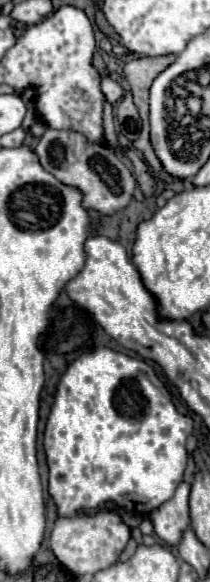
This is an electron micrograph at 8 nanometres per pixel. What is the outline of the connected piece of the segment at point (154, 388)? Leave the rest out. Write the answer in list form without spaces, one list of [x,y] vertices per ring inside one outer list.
[[[96,348],[92,352],[82,354],[72,364],[68,364],[66,372],[62,374],[62,378],[58,382],[54,404],[52,404],[46,432],[44,432],[44,450],[46,450],[46,458],[48,458],[48,470],[50,470],[48,492],[56,504],[58,516],[70,518],[70,516],[78,514],[80,510],[98,510],[104,502],[138,502],[138,514],[148,514],[148,512],[156,510],[158,506],[162,506],[166,500],[172,498],[176,486],[182,482],[182,476],[186,470],[186,458],[188,458],[186,438],[190,432],[192,432],[192,418],[184,416],[176,410],[176,406],[172,404],[168,388],[164,386],[164,382],[156,376],[156,372],[144,360],[126,356],[126,354],[110,350],[110,348]]]

